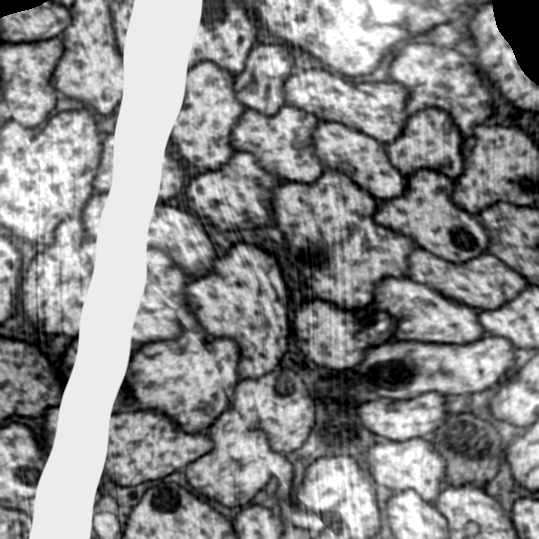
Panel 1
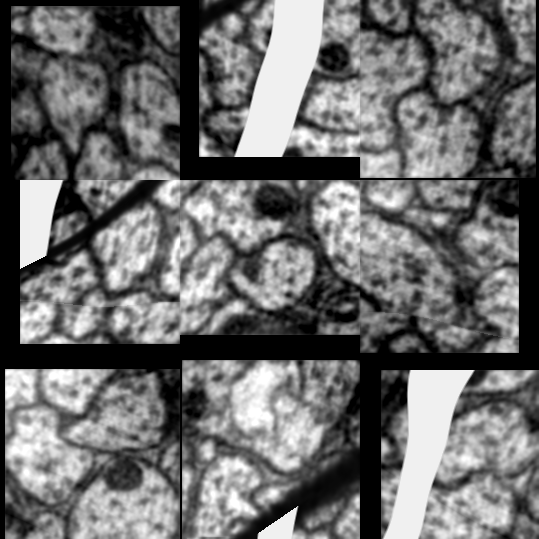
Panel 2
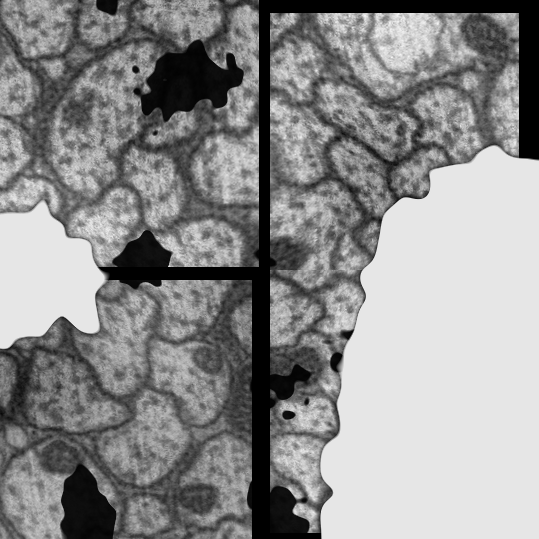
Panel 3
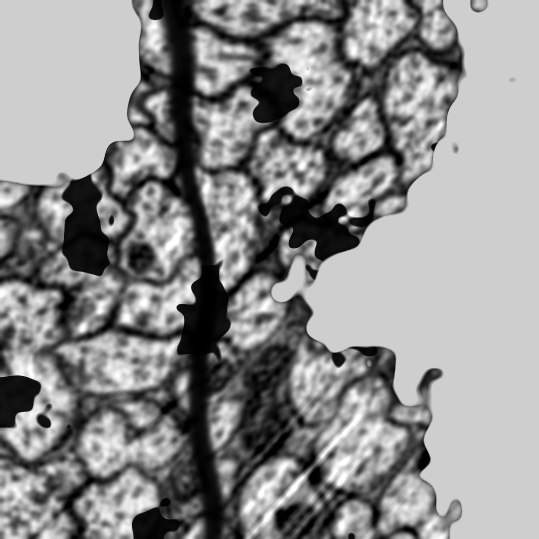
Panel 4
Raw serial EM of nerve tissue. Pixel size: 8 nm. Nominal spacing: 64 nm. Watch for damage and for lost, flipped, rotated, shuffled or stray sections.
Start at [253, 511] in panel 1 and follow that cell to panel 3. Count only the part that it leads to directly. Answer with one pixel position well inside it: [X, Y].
[143, 516]

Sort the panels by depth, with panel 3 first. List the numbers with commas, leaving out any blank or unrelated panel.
3, 2, 1, 4

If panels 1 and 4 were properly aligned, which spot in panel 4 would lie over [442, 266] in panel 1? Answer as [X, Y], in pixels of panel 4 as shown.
[179, 278]

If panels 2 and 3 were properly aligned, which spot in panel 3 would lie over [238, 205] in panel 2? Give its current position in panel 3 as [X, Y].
[310, 264]

